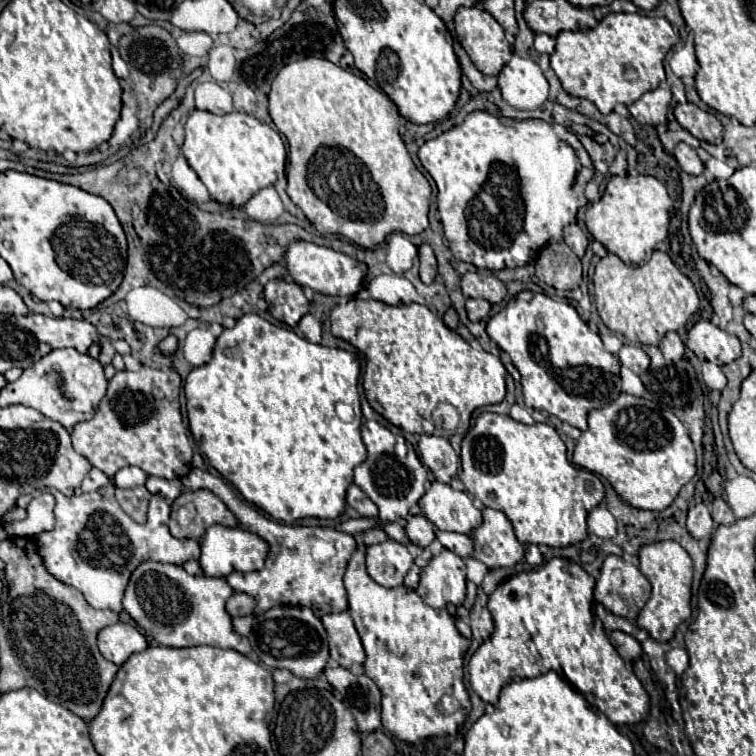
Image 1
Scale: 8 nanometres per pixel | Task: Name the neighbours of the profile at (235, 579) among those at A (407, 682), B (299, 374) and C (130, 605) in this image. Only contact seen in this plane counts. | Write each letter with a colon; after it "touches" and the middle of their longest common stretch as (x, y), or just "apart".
A: touches (351, 554)
B: touches (239, 494)
C: touches (229, 585)

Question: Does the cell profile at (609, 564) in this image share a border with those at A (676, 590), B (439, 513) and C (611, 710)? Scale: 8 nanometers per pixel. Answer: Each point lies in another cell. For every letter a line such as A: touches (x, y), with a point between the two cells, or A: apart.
A: touches (650, 593)
B: apart
C: touches (593, 590)

